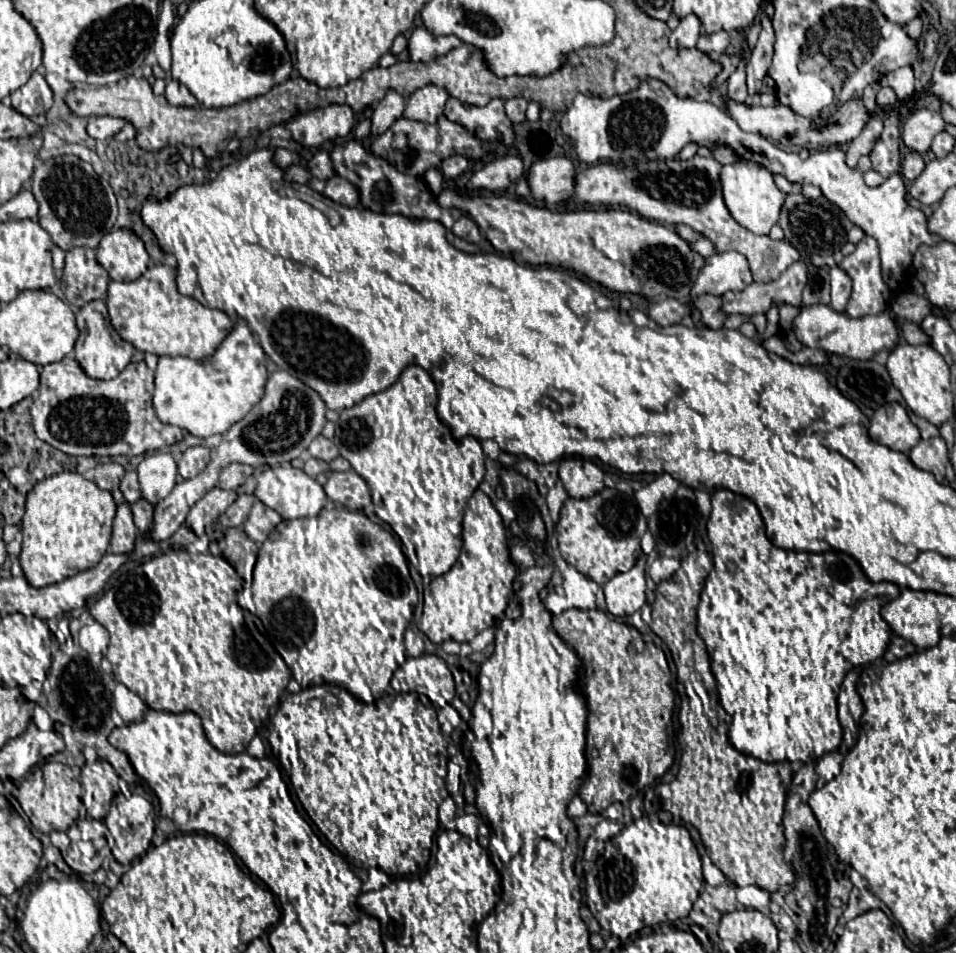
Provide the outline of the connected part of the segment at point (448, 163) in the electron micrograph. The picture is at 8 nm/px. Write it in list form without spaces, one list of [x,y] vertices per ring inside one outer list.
[[[450,156],[440,166],[440,170],[446,178],[456,178],[456,176],[464,174],[468,168],[470,168],[470,162],[466,156]]]

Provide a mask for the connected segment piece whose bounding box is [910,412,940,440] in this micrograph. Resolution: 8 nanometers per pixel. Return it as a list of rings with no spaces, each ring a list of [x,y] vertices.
[[[910,412],[910,420],[920,428],[920,434],[922,434],[924,440],[926,440],[926,438],[932,438],[932,436],[940,436],[938,426],[930,424],[928,420],[924,420],[924,418],[920,418],[920,416],[916,416],[916,414],[912,414],[912,412]]]

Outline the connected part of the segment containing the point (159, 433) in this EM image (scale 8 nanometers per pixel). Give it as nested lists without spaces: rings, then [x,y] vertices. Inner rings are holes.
[[[64,356],[60,362],[46,364],[40,372],[40,392],[34,400],[32,424],[34,432],[40,440],[48,442],[50,446],[72,454],[72,456],[140,456],[146,452],[154,452],[164,446],[172,446],[182,442],[184,432],[176,426],[164,424],[158,420],[152,408],[152,394],[150,388],[154,384],[154,372],[144,362],[130,362],[118,378],[114,380],[94,380],[84,374],[78,362],[72,356]]]

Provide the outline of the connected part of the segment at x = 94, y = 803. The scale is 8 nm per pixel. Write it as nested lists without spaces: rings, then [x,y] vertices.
[[[98,759],[91,764],[85,764],[81,768],[80,783],[84,789],[82,802],[86,808],[87,816],[97,820],[103,819],[109,813],[112,804],[117,807],[119,802],[125,800],[119,790],[119,779],[114,768],[106,760]]]

